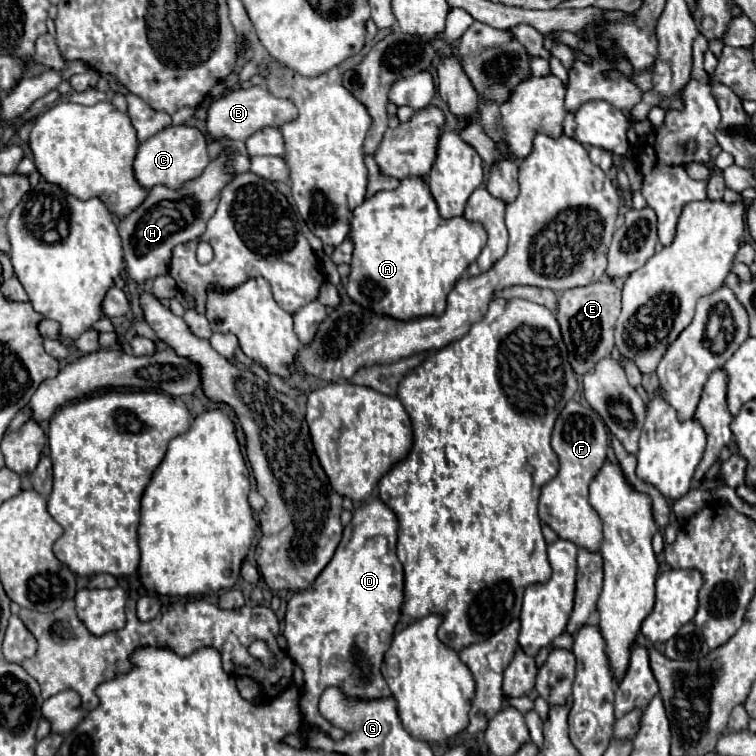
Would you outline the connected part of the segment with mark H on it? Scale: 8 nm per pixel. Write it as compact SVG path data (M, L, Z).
M223 147L219 157L213 159L197 179L183 183L179 189L167 189L165 185L155 185L149 191L149 197L129 217L119 221L119 237L121 237L121 243L123 243L123 255L125 255L129 277L135 283L141 283L141 281L147 281L147 279L155 279L157 275L165 275L167 267L169 267L169 259L171 259L171 249L179 243L187 243L187 241L203 235L207 221L211 219L211 215L217 209L219 193L223 191L223 187L231 181L231 177L235 177L235 173L247 173L247 171L249 171L249 155L241 155L231 147Z

